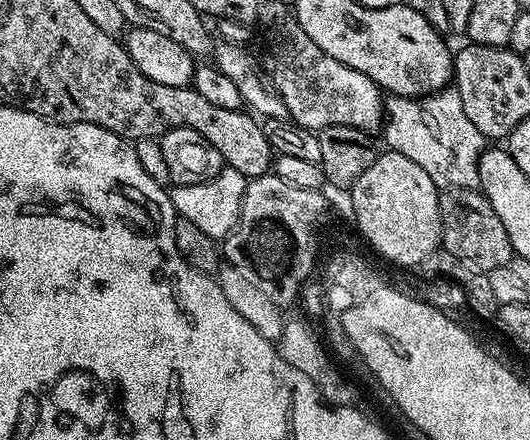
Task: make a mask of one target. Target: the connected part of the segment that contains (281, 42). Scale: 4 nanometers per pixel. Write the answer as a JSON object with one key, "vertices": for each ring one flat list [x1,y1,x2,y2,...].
{"vertices":[[294,23,276,37,272,50,266,57,266,72,278,91,282,103,286,103,289,118,302,127,313,131,325,129,328,125,358,127,363,133,372,135,381,128,384,120,384,102,382,91,362,71,330,59,302,27]]}

